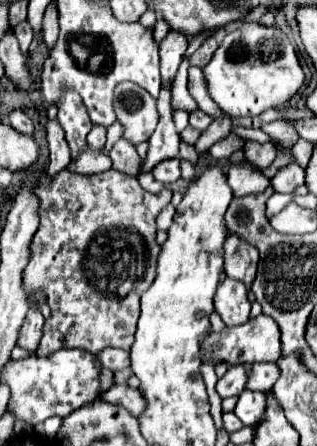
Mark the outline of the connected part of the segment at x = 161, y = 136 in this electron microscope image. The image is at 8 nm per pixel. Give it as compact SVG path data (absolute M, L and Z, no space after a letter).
M162 84L160 88L160 96L158 96L158 114L160 114L160 122L158 122L158 128L154 130L152 138L148 140L150 142L150 148L148 148L148 156L146 156L146 162L144 162L144 170L152 170L154 164L158 164L160 160L166 160L166 158L174 158L178 156L178 144L180 144L180 136L174 128L174 120L172 120L172 92L170 88L166 88Z

